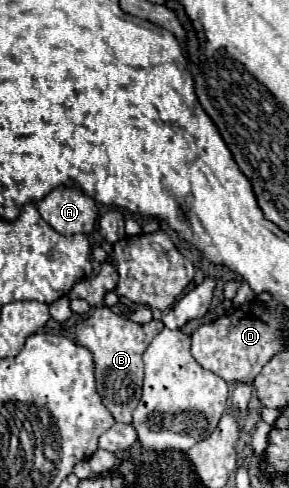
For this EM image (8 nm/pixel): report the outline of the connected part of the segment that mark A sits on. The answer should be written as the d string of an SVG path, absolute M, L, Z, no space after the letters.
M57 187L37 203L41 217L63 235L91 233L97 221L97 205L79 189Z

